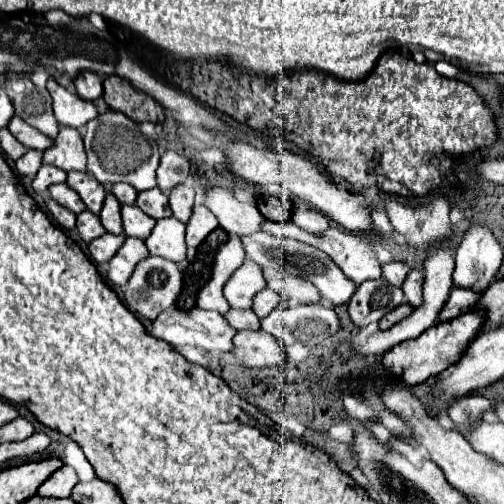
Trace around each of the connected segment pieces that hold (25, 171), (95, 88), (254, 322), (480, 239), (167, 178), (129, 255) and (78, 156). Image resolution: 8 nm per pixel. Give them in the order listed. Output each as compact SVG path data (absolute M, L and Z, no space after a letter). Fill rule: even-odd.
M28 149L28 151L16 161L18 173L20 173L20 175L26 175L26 177L34 177L40 167L42 167L42 151L32 151L32 149Z
M92 71L78 73L78 77L74 79L74 85L76 85L78 95L82 99L94 101L94 99L98 99L102 95L102 79L100 79L100 75L96 75Z
M230 309L226 315L224 315L224 319L236 329L236 331L240 331L240 329L260 329L260 319L250 311L250 309Z
M476 223L464 233L456 249L454 285L482 293L494 281L500 263L500 243L488 227Z
M164 151L164 155L160 157L160 167L156 169L156 177L158 177L158 187L162 191L170 191L172 187L180 185L186 181L190 171L190 163L184 155L176 153L176 151Z
M126 237L124 245L118 249L118 253L108 261L108 281L114 285L126 285L136 263L146 259L150 253L144 245L142 239L136 237Z
M60 127L54 145L44 151L44 163L64 171L86 171L86 151L78 129Z

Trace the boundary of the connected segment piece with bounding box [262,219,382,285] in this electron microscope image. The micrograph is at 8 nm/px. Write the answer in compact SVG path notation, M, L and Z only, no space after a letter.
M264 221L262 223L262 231L270 233L270 235L276 235L280 238L296 239L296 241L302 241L316 249L322 249L342 271L348 279L352 279L356 285L364 283L366 279L380 279L382 277L382 267L374 255L374 249L372 245L364 239L364 237L358 237L358 235L352 235L350 231L344 231L344 229L336 229L336 227L330 227L326 229L324 233L308 233L304 229L300 229L298 225L292 223L292 221L286 221L286 223L272 223L272 221Z

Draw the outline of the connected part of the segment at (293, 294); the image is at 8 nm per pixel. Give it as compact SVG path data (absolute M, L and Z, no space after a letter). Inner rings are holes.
M284 277L282 279L282 289L286 293L286 299L294 299L294 301L308 301L308 303L318 303L320 295L316 291L314 285L310 285L304 279L298 277Z

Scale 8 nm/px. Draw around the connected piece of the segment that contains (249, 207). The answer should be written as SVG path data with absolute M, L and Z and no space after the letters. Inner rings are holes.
M208 187L204 193L204 205L218 217L220 227L234 235L250 235L260 229L264 217L252 203L240 203L230 189Z

